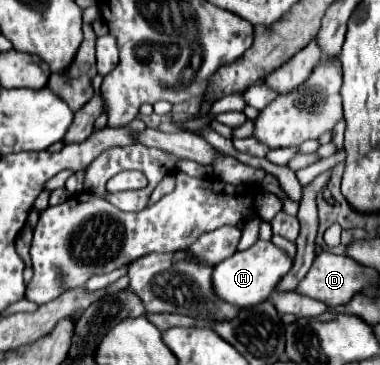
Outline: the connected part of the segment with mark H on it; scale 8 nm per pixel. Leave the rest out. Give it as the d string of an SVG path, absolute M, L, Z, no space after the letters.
M256 241L246 251L236 251L232 257L222 261L212 269L212 291L220 301L236 307L252 307L260 301L266 301L270 291L278 285L292 267L292 259L270 241Z

